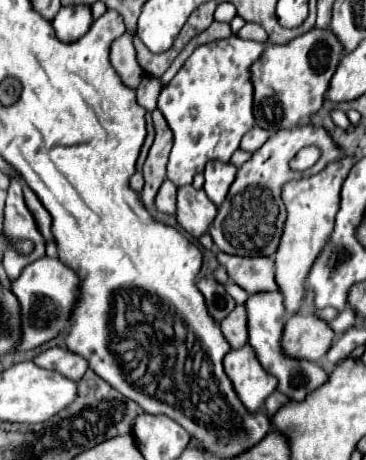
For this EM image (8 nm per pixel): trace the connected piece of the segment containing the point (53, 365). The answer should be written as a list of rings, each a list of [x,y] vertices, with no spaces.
[[[51,348],[51,350],[45,350],[39,356],[35,356],[33,362],[39,368],[65,374],[65,378],[73,378],[75,382],[79,378],[83,378],[85,370],[89,368],[89,364],[85,362],[85,358],[81,358],[79,354],[75,354],[75,352],[67,350],[67,348]]]

